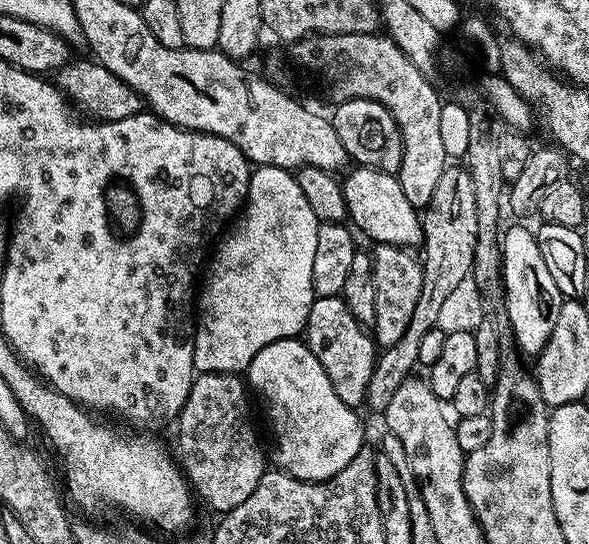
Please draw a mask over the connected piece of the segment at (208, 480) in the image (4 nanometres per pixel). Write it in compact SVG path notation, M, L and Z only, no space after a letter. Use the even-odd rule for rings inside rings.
M198 374L188 392L188 400L176 419L177 465L185 474L193 493L197 497L199 494L218 516L227 514L232 508L244 504L244 500L248 500L248 496L256 492L256 484L260 484L260 476L268 469L267 451L266 454L262 451L262 446L258 443L258 430L250 419L249 397L251 398L251 395L248 393L247 383L237 374Z

